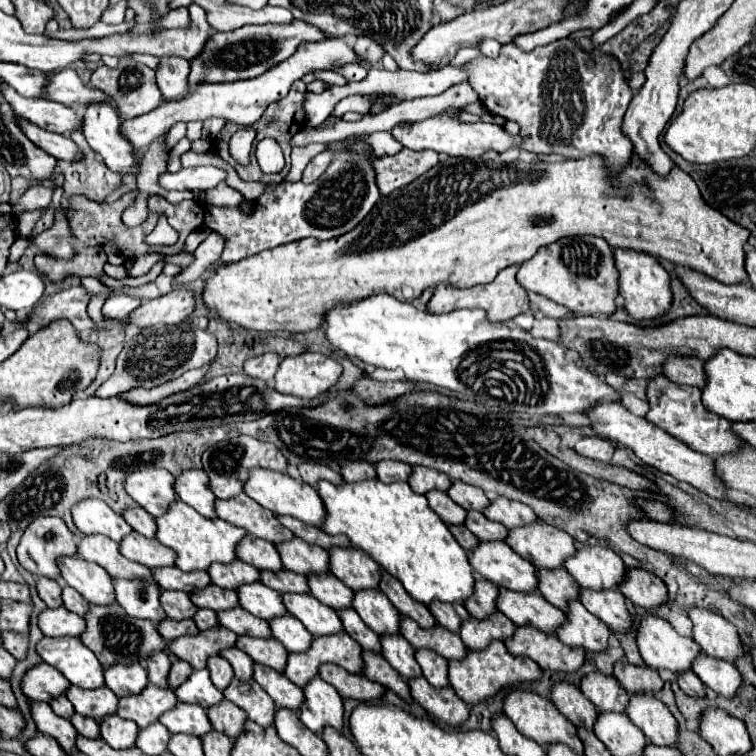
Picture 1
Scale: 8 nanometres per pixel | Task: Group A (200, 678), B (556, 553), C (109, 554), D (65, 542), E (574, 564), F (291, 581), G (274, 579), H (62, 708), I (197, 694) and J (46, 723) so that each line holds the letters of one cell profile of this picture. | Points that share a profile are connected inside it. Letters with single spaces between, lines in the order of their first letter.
A I
B
C
D
E
F G
H
J

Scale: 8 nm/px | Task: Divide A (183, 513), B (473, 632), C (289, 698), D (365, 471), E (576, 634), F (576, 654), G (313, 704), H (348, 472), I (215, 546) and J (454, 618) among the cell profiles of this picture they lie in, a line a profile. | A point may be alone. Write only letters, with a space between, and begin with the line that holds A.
A I
B
C
D H
E
F
G
J

